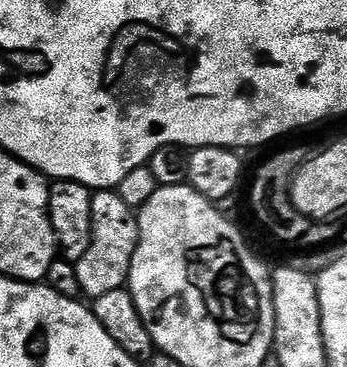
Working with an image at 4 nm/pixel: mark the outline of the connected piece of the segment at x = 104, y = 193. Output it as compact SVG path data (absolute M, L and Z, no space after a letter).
M99 189L93 194L93 237L85 257L75 263L77 281L81 281L83 295L94 301L113 289L127 287L133 253L139 240L139 216L136 208L121 201L118 190Z

